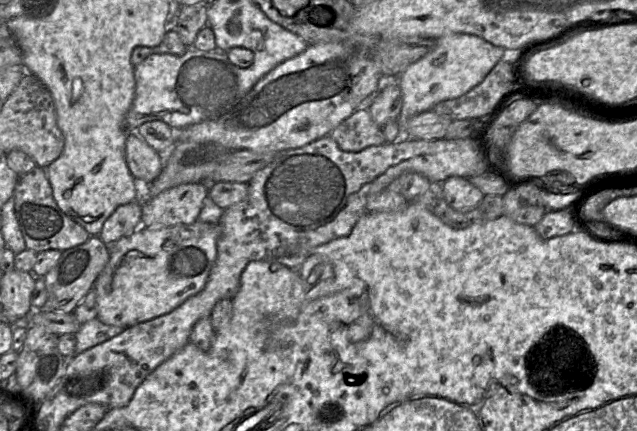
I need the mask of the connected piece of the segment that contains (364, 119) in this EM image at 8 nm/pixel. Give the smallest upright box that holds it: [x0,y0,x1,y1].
[329,106,386,152]

